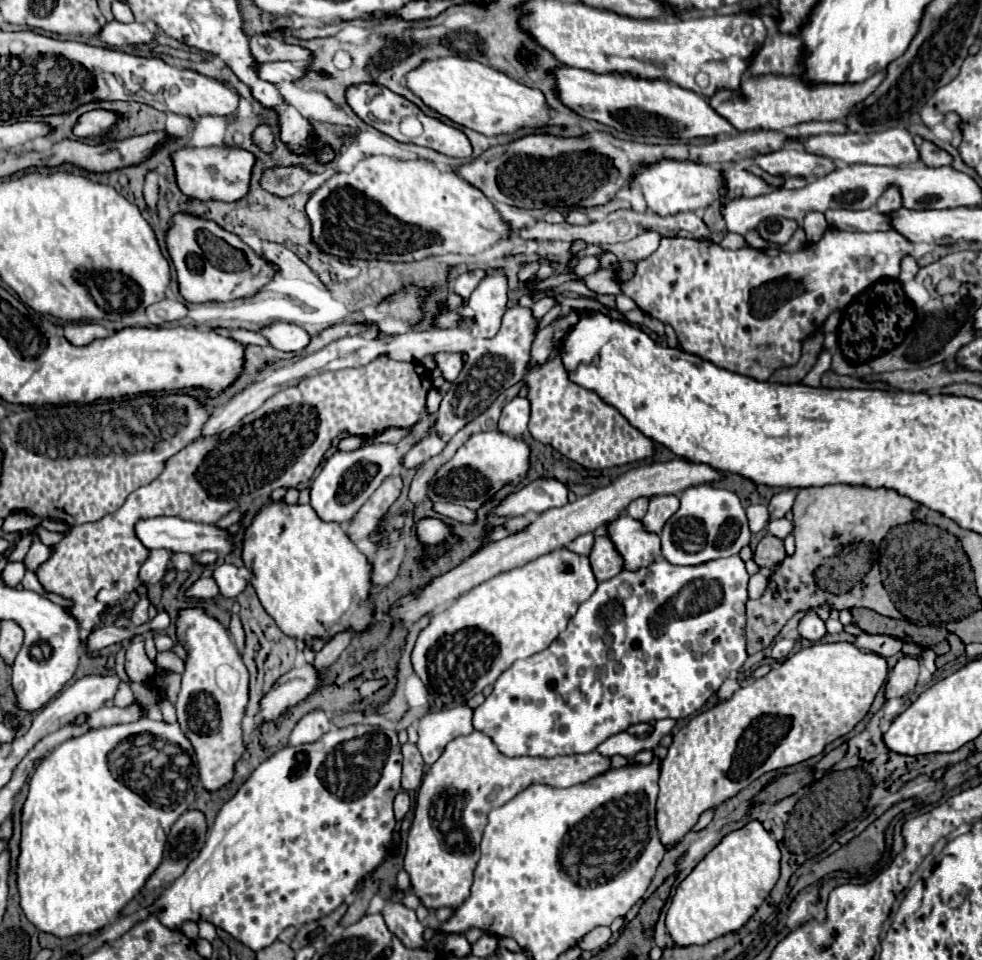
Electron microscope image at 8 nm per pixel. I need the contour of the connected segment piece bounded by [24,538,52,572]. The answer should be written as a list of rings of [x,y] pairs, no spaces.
[[[36,538],[36,540],[32,542],[26,558],[24,558],[24,566],[34,572],[34,570],[40,566],[40,562],[48,560],[48,554],[50,554],[50,552],[52,552],[52,548],[50,548],[50,546],[44,546],[44,544]]]

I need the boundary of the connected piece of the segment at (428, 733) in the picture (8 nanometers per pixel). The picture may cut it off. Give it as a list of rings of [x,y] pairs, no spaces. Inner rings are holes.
[[[456,706],[450,710],[426,714],[418,722],[418,750],[424,762],[428,766],[434,764],[448,742],[470,734],[472,730],[472,710],[468,706]]]

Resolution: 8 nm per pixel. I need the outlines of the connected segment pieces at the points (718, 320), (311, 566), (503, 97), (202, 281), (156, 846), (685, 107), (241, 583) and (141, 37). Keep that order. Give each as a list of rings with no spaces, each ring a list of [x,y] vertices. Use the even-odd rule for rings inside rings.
[[[828,228],[824,232],[824,236],[820,238],[820,242],[816,244],[808,244],[804,246],[802,250],[798,252],[780,252],[776,258],[764,254],[762,250],[754,250],[754,248],[740,248],[740,250],[726,250],[710,240],[692,240],[692,238],[660,238],[660,246],[656,252],[652,252],[648,258],[644,260],[638,260],[636,262],[636,272],[630,280],[624,280],[620,282],[620,290],[634,298],[636,304],[646,312],[650,314],[652,318],[658,318],[662,320],[664,324],[670,324],[674,330],[676,330],[676,336],[678,336],[678,342],[680,346],[690,352],[690,354],[696,354],[724,370],[730,370],[730,372],[736,372],[736,374],[742,374],[742,376],[748,376],[748,378],[754,378],[754,380],[768,380],[770,374],[782,366],[794,366],[798,362],[798,356],[800,356],[800,348],[802,348],[802,340],[812,334],[814,330],[822,328],[822,324],[826,322],[826,318],[830,316],[830,312],[834,310],[840,310],[840,302],[850,302],[856,294],[860,294],[864,288],[870,290],[868,286],[874,284],[878,278],[896,278],[898,272],[900,272],[900,260],[904,254],[910,254],[912,252],[912,244],[902,236],[902,234],[896,234],[896,230],[888,230],[888,232],[844,232],[844,230],[836,230],[836,228]]]
[[[284,500],[280,502],[272,502],[264,508],[260,508],[250,526],[246,528],[244,532],[244,538],[242,538],[242,560],[250,562],[250,572],[252,572],[252,578],[250,578],[250,584],[254,586],[264,610],[276,620],[276,624],[280,626],[280,630],[292,638],[302,638],[302,640],[312,640],[312,638],[318,638],[320,642],[326,642],[330,636],[334,636],[336,632],[342,632],[342,630],[364,630],[368,624],[370,624],[370,600],[368,600],[368,592],[370,592],[370,560],[354,546],[354,542],[348,538],[344,526],[340,526],[338,522],[322,522],[320,518],[316,518],[316,512],[312,510],[310,504],[286,504]]]
[[[460,56],[422,62],[406,74],[406,88],[440,116],[486,136],[510,134],[522,126],[538,128],[544,126],[550,116],[540,90],[532,90],[490,66]]]
[[[178,212],[170,220],[166,232],[166,248],[172,258],[180,294],[186,302],[224,302],[256,294],[264,282],[276,272],[276,266],[260,258],[238,236],[228,234],[216,222],[208,222],[188,212]]]
[[[144,716],[132,724],[114,724],[114,726],[106,726],[106,728],[92,728],[92,730],[84,732],[82,736],[74,736],[74,738],[62,742],[60,746],[56,746],[46,758],[42,758],[36,772],[32,774],[28,796],[26,796],[26,802],[22,806],[22,838],[20,838],[20,856],[18,856],[16,876],[18,876],[20,906],[26,914],[26,918],[38,930],[50,932],[58,938],[76,936],[76,934],[90,934],[90,932],[96,932],[98,928],[114,922],[120,916],[120,910],[124,908],[124,904],[130,902],[142,890],[146,878],[162,862],[162,850],[164,850],[166,834],[168,834],[170,826],[192,804],[196,782],[198,782],[198,768],[196,768],[194,748],[190,744],[190,740],[184,736],[184,732],[180,730],[178,722],[174,722],[174,724],[168,724],[164,720],[156,722],[156,720],[150,720],[148,716]],[[112,750],[120,750],[120,754],[116,752],[116,756],[114,756],[114,762],[118,762],[118,758],[120,758],[120,764],[114,764],[114,768],[110,766],[110,760],[108,760]]]
[[[556,66],[550,70],[556,78],[558,100],[582,118],[596,120],[630,136],[670,136],[680,140],[690,138],[720,138],[734,132],[734,126],[716,114],[706,96],[686,90],[674,82],[656,78],[640,78],[630,72],[598,74],[572,66]]]
[[[222,564],[214,568],[214,580],[220,586],[220,594],[224,596],[238,596],[248,586],[248,580],[244,578],[244,572],[240,572],[232,564]]]
[[[108,22],[104,26],[104,30],[100,30],[98,38],[102,36],[102,40],[114,48],[126,46],[126,44],[150,44],[152,40],[156,40],[156,30],[140,24],[140,22],[130,22],[130,24],[122,24],[122,22]]]

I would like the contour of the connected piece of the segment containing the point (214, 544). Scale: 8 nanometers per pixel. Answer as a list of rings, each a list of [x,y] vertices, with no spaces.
[[[146,518],[140,520],[134,526],[136,536],[140,538],[140,542],[152,550],[152,548],[166,548],[170,552],[186,552],[186,554],[196,554],[196,552],[204,552],[204,550],[214,550],[218,554],[228,554],[232,550],[232,542],[228,540],[226,532],[220,530],[216,524],[196,524],[190,520],[182,520],[182,518]]]

